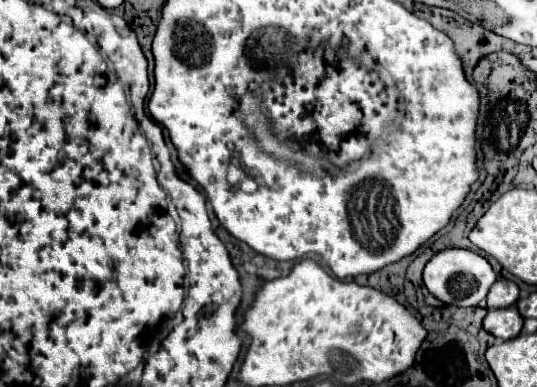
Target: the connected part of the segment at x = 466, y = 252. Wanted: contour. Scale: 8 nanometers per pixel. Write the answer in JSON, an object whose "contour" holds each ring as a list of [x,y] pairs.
{"contour":[[[444,249],[436,253],[426,263],[422,277],[424,277],[424,285],[436,299],[440,299],[446,305],[456,305],[456,307],[480,305],[480,301],[486,299],[486,293],[492,287],[492,283],[498,279],[492,265],[482,255],[470,249]]]}

